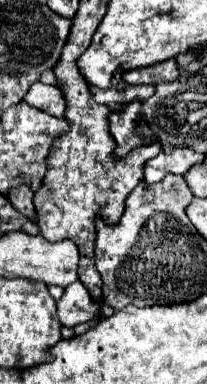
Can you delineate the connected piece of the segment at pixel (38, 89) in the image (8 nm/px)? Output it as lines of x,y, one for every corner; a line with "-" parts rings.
35,82
29,88
29,92
27,92
27,96
23,100
27,104
31,104
33,108
39,108
39,110
51,114
51,116
57,116
57,118
65,116
67,102
65,102
63,92
57,86
47,86
47,84

